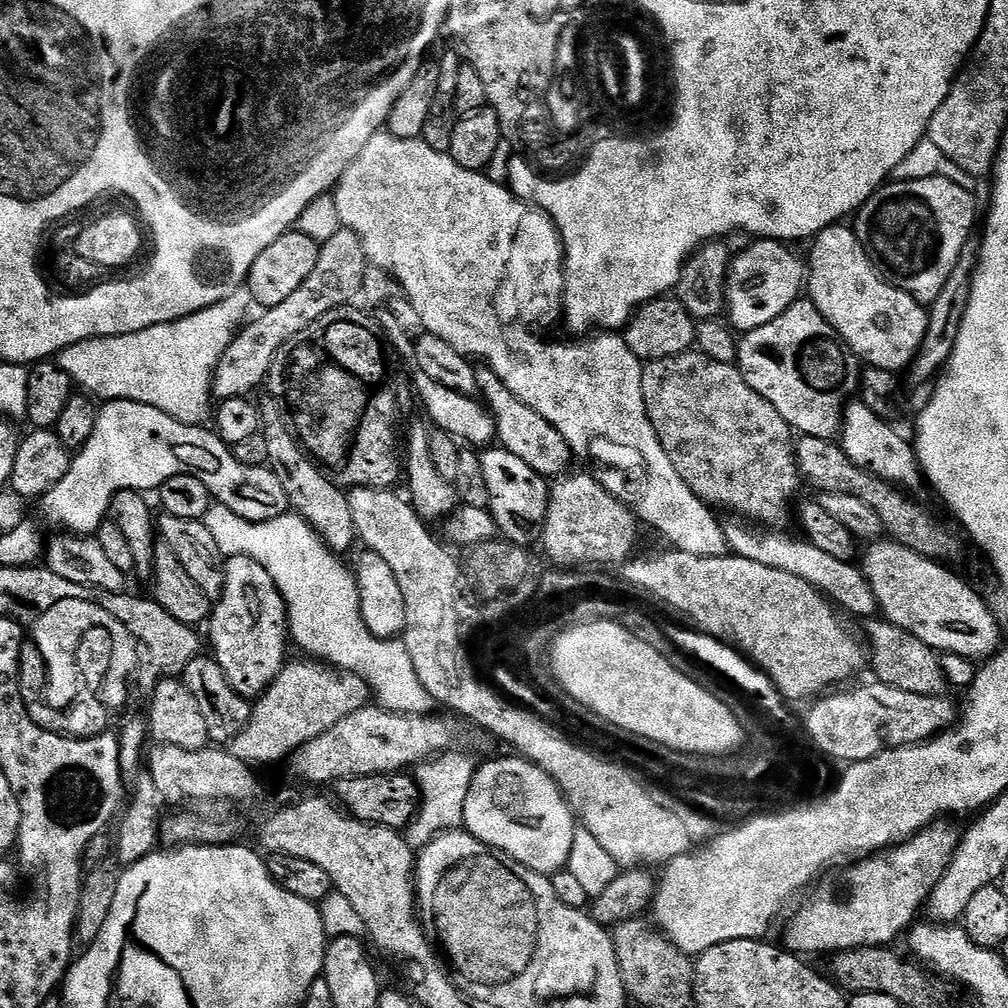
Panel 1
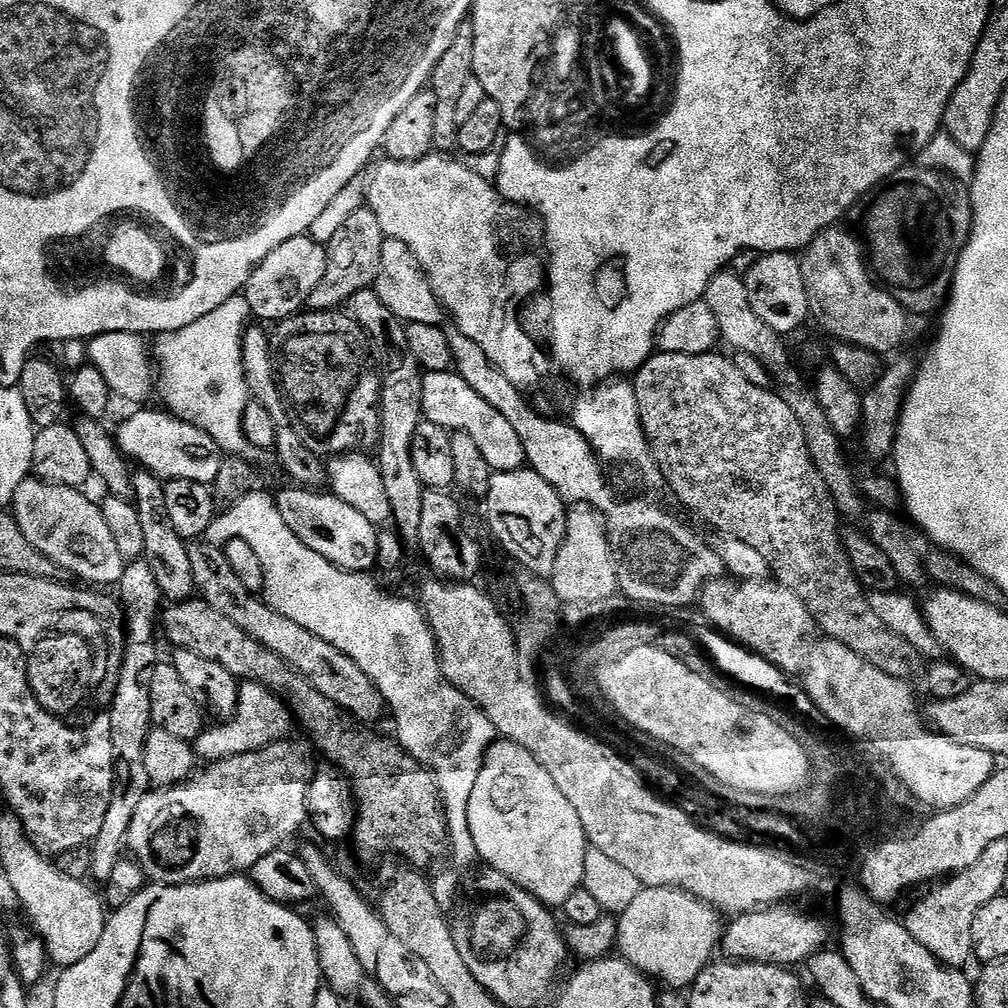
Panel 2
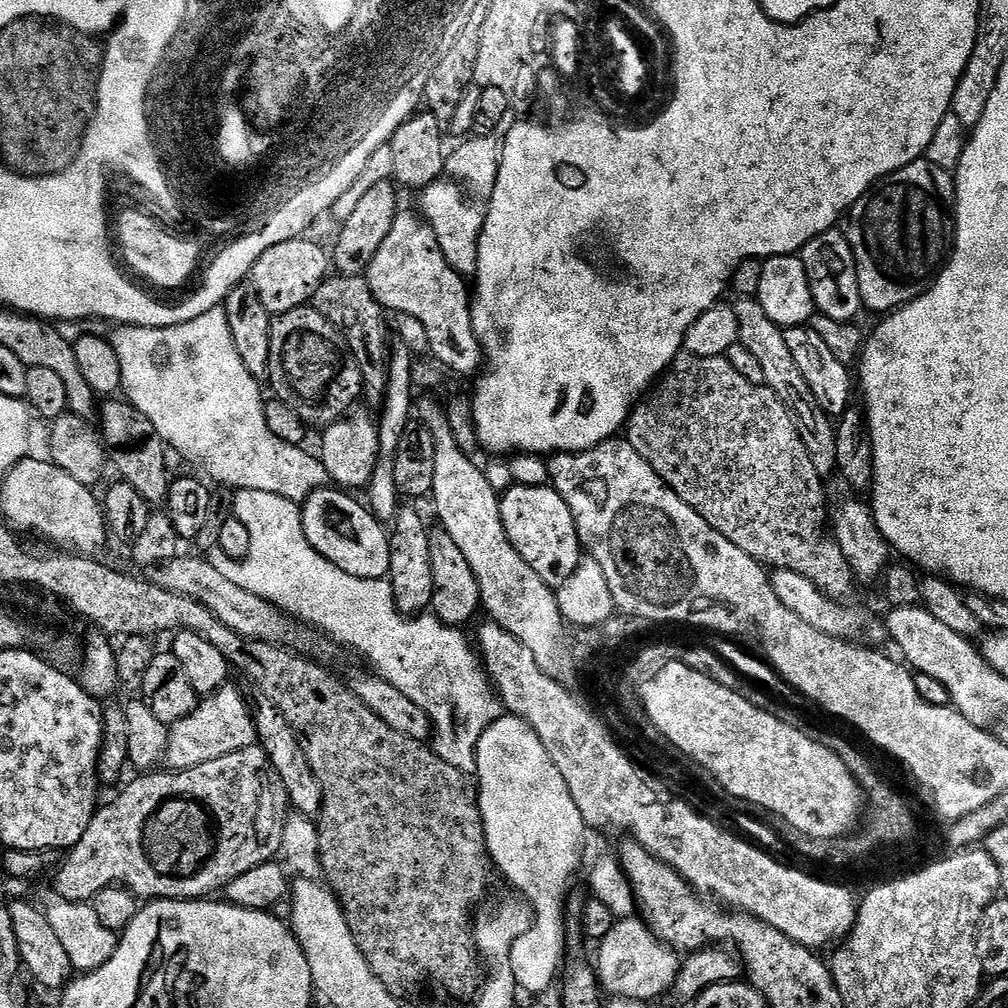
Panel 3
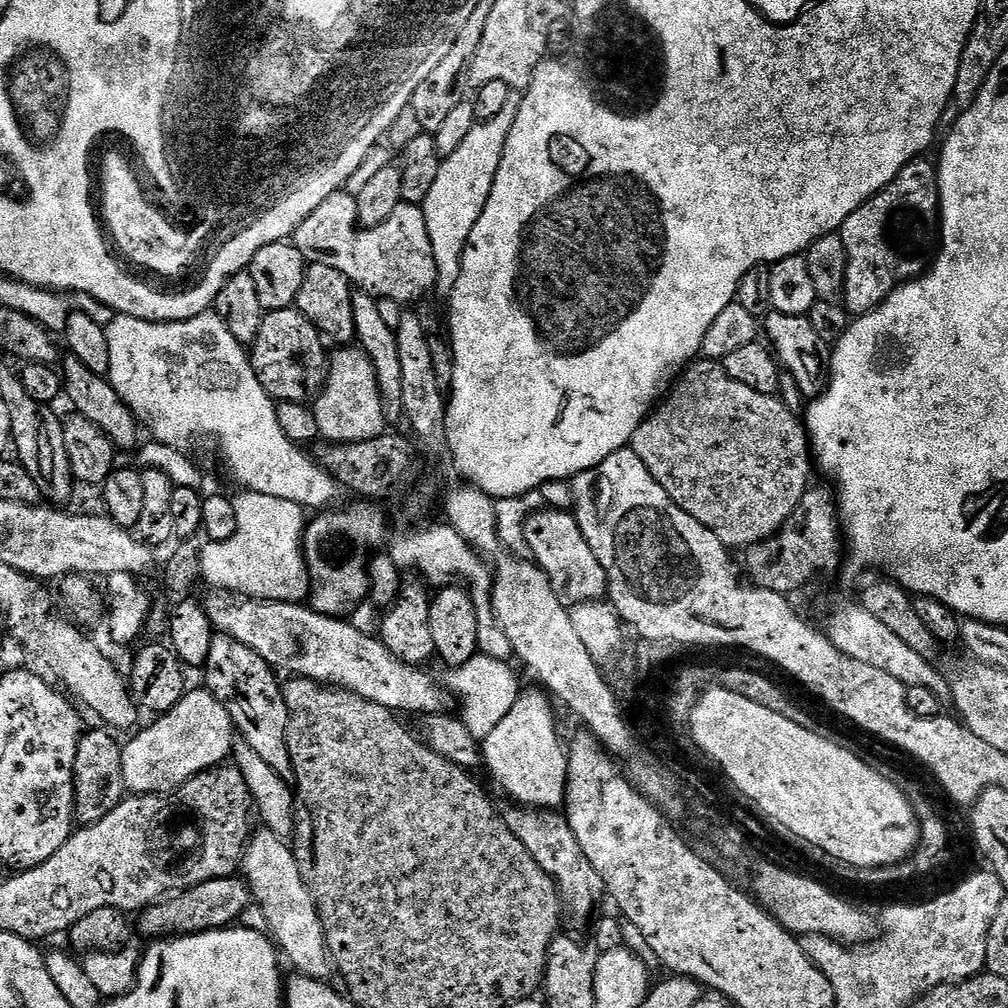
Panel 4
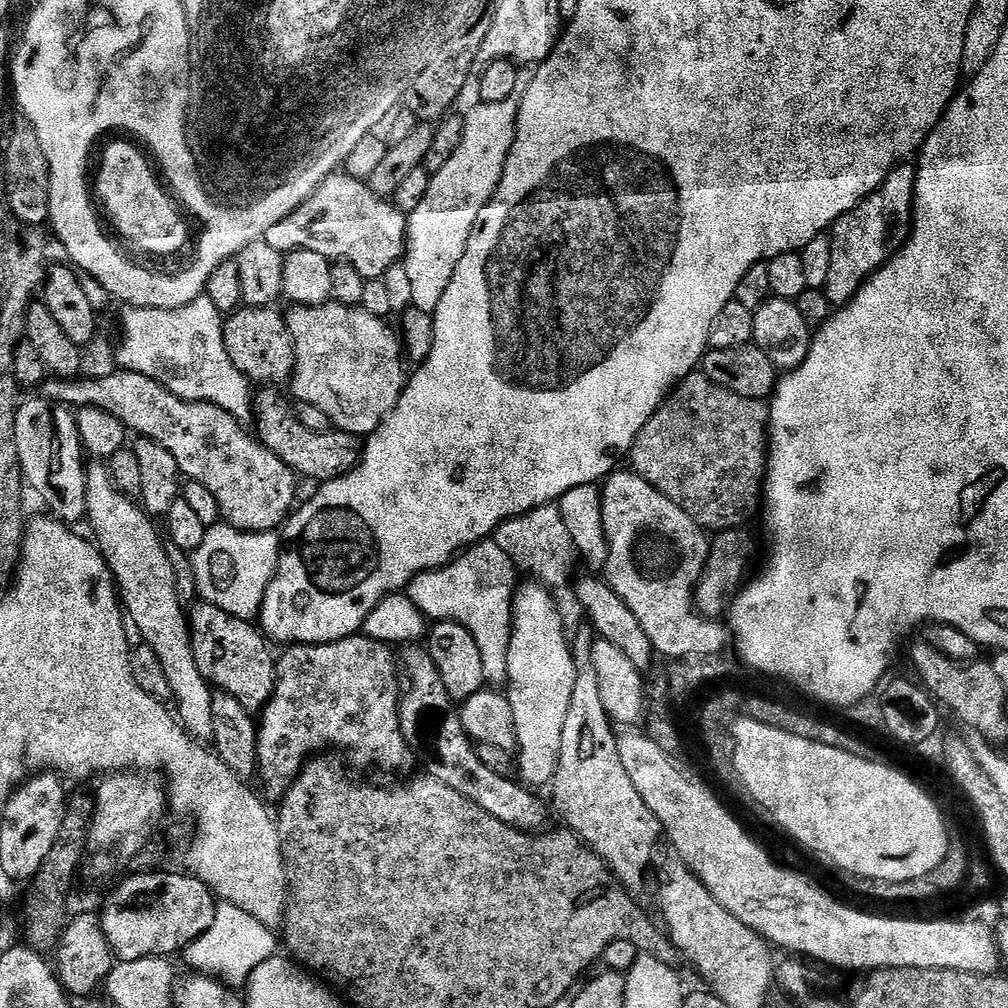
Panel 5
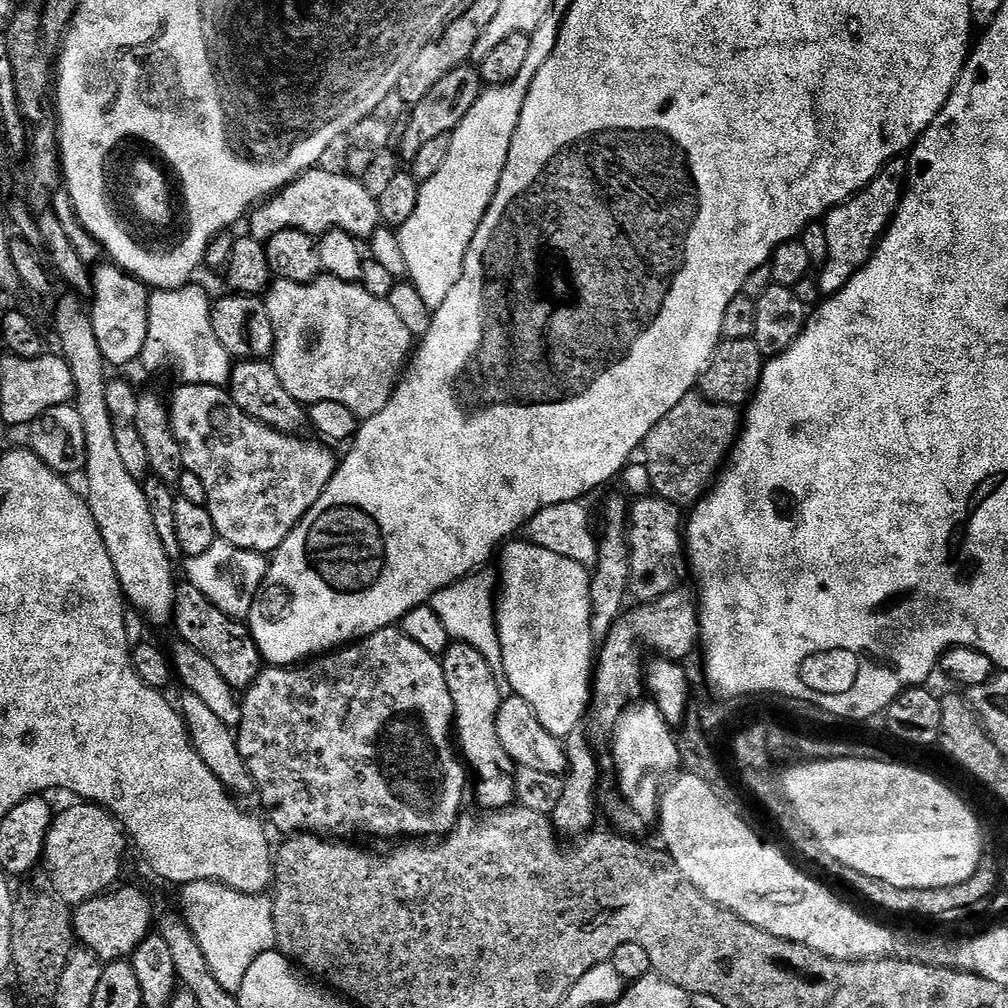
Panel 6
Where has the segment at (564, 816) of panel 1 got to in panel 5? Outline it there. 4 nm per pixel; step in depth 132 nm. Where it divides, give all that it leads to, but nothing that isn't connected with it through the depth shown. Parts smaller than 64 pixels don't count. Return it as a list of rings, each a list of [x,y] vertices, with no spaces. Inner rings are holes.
[[[540,582],[531,583],[521,583],[512,601],[506,695],[512,704],[512,725],[516,728],[519,777],[528,786],[548,786],[560,761],[562,726],[566,722],[566,710],[570,710],[570,694],[574,694],[576,663],[553,593]]]

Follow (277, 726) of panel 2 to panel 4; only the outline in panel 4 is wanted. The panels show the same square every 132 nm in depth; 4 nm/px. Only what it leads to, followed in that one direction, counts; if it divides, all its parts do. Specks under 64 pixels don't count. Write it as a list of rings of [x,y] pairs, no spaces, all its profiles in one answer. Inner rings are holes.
[[[206,690],[199,691],[185,691],[178,706],[157,715],[149,728],[141,727],[135,733],[137,736],[121,747],[121,776],[129,793],[138,796],[175,793],[199,772],[223,765],[231,757],[234,729],[230,714],[226,714],[226,706],[218,698]]]

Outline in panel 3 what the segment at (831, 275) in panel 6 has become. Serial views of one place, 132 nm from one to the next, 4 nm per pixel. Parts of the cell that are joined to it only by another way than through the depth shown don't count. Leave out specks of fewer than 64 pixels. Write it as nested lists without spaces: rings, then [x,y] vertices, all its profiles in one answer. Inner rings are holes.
[[[927,158],[881,180],[846,213],[842,231],[854,254],[860,303],[865,309],[879,314],[891,314],[926,294],[940,275],[953,247],[956,235],[956,182],[953,173],[934,166]]]

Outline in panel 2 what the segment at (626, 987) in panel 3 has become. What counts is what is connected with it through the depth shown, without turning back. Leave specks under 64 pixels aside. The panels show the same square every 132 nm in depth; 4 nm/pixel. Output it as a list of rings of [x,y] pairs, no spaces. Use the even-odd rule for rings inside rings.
[[[641,887],[638,898],[634,898],[634,902],[630,902],[630,906],[626,906],[626,910],[619,913],[620,929],[616,939],[618,952],[623,959],[653,981],[661,980],[664,986],[672,990],[688,990],[698,978],[698,974],[702,974],[702,970],[713,963],[715,956],[712,955],[721,947],[720,920],[722,920],[721,913],[717,912],[712,905],[680,888]]]

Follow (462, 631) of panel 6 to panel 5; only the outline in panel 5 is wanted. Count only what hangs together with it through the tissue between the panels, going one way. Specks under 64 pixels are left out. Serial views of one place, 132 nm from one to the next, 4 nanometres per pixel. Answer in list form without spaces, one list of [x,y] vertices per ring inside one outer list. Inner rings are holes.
[[[492,538],[464,549],[442,568],[419,572],[408,583],[406,594],[422,610],[429,621],[449,620],[466,626],[482,650],[482,666],[486,680],[492,686],[508,682],[510,638],[512,637],[512,601],[516,598],[518,569],[505,551]]]

